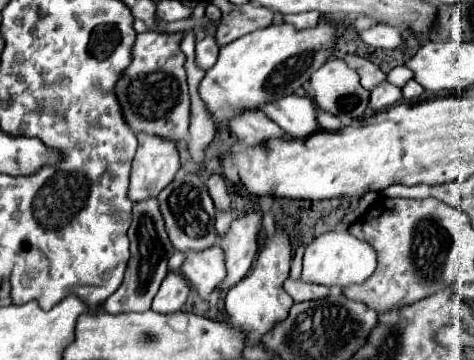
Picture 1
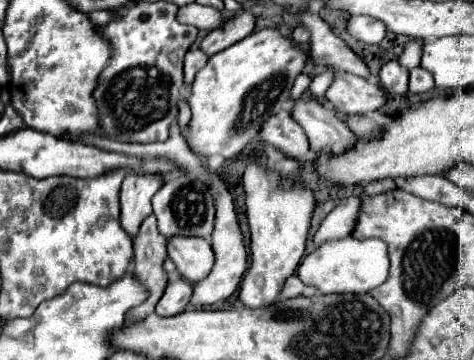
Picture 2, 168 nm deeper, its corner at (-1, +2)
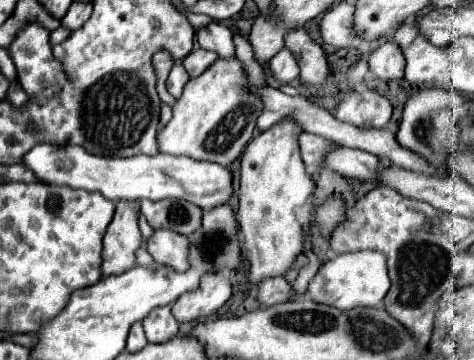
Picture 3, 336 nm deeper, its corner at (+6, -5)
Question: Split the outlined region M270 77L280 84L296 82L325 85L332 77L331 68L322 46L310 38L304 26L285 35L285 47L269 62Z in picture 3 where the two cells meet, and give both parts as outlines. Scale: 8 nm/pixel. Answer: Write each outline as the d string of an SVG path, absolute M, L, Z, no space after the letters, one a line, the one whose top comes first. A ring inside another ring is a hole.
M304 26L285 35L285 46L295 56L299 66L298 83L325 85L332 77L331 68L322 46L310 38Z
M281 48L269 62L270 77L274 77L280 84L294 84L298 82L299 66L291 51Z

